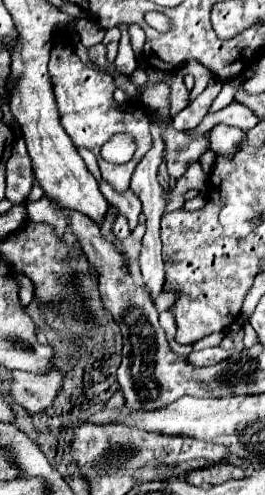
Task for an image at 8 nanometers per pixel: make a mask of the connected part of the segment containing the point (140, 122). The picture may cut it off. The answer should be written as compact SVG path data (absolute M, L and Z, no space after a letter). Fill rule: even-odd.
M53 35L53 49L51 49L51 59L49 59L49 75L51 75L51 83L53 83L53 93L55 93L55 101L57 101L57 111L59 111L59 121L61 127L65 129L65 133L71 137L73 145L77 149L85 147L89 149L97 161L99 161L99 169L103 179L117 191L123 193L129 189L129 179L133 169L137 167L137 163L143 159L143 155L151 149L153 145L153 137L151 137L151 121L149 115L145 113L145 109L141 105L119 105L113 99L113 91L115 91L115 79L109 73L97 71L97 69L89 69L85 67L79 57L75 55L73 47L69 45L69 41L65 41L61 35ZM117 133L127 133L137 141L137 151L133 155L133 159L129 163L117 165L117 163L107 163L99 151L101 147Z

